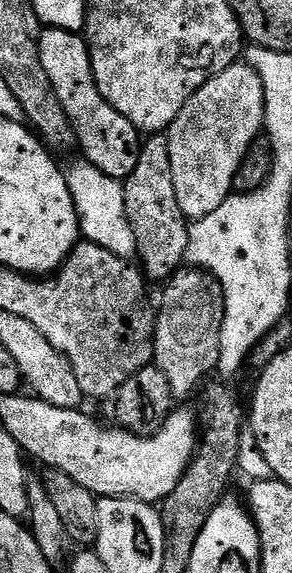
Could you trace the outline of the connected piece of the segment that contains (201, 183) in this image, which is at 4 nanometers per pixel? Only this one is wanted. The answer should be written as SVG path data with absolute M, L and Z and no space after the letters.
M238 62L215 74L183 106L179 118L167 129L171 150L171 178L175 178L175 198L179 198L179 210L190 221L201 220L207 214L219 210L234 191L233 179L249 152L249 147L260 137L265 123L265 99L263 82L250 64Z

